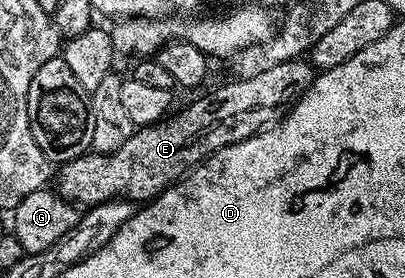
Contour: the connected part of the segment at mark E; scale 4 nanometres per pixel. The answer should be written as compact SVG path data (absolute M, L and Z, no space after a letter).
M304 58L278 62L278 66L270 66L270 70L262 70L262 74L254 74L250 78L232 78L232 81L230 81L229 84L224 84L221 88L216 88L213 92L208 92L205 96L198 97L193 104L188 105L186 108L182 109L181 112L173 111L171 115L161 120L159 124L149 124L147 126L137 127L133 136L126 139L126 142L124 142L122 146L119 146L116 152L104 155L101 152L93 151L91 154L85 154L83 156L79 156L78 158L74 158L69 164L59 165L58 172L60 172L60 185L58 185L58 191L65 200L69 200L71 204L75 204L77 206L95 206L98 204L105 204L107 200L115 200L117 198L123 198L129 202L147 202L153 200L156 196L160 196L164 193L170 185L183 180L184 177L196 167L196 165L201 164L201 162L203 162L203 160L205 160L205 158L210 154L214 154L218 150L222 150L234 142L242 142L246 138L250 138L254 134L263 132L265 128L277 123L277 121L283 117L284 113L300 99L300 96L302 94L306 94L306 90L312 85L313 79L314 69L311 63Z

